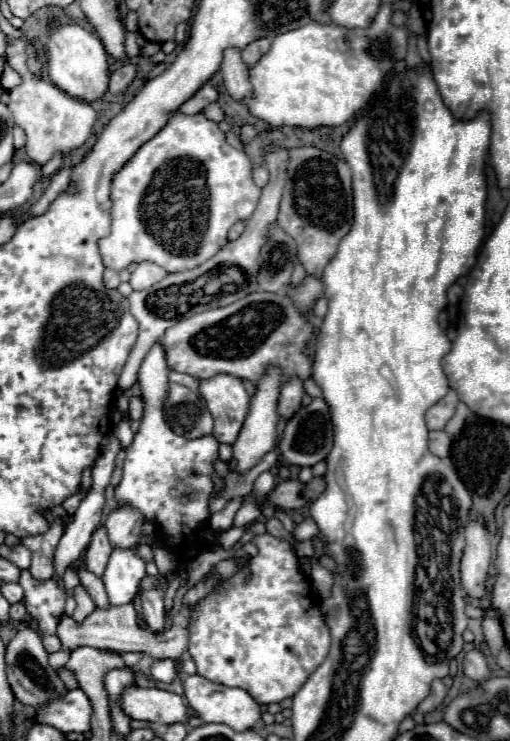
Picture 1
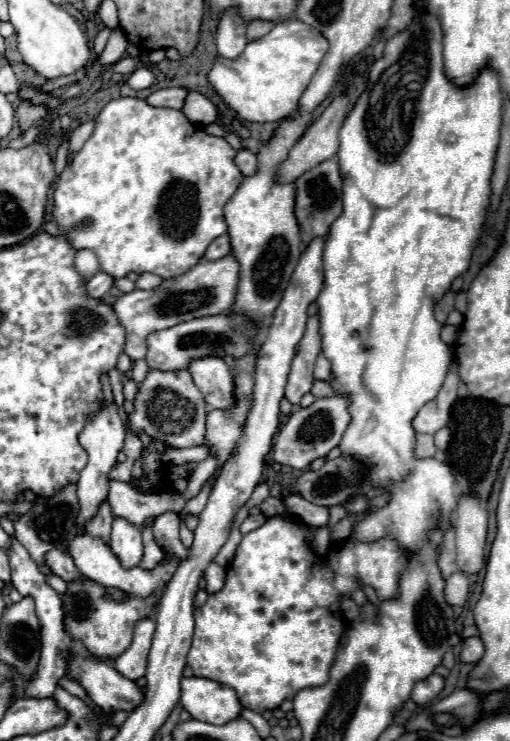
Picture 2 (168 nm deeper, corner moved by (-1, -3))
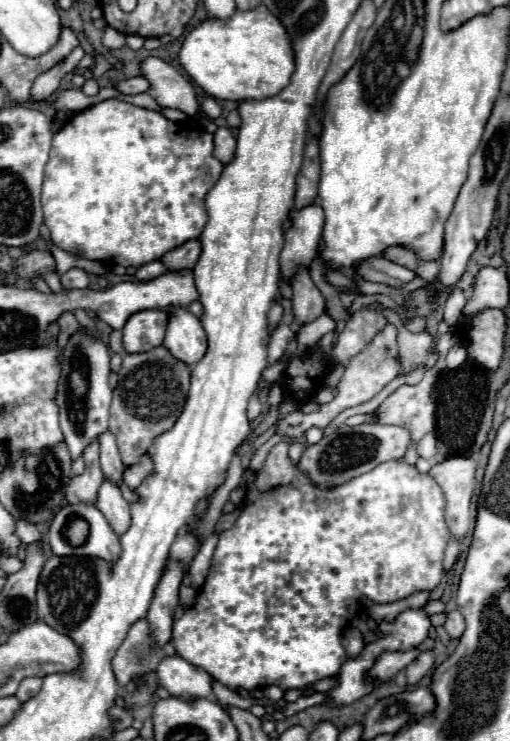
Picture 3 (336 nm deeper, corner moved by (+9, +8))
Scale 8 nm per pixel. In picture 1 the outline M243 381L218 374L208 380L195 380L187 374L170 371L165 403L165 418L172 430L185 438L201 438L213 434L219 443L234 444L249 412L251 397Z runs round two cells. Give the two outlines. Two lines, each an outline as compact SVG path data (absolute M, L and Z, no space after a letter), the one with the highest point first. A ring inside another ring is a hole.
M170 371L168 384L164 412L172 430L190 439L212 434L214 420L200 395L199 381L187 374Z
M218 374L208 380L199 381L200 395L207 402L208 412L214 420L213 436L219 443L234 444L239 437L239 432L243 428L245 418L249 412L251 397L243 386L243 381L228 376L227 374Z

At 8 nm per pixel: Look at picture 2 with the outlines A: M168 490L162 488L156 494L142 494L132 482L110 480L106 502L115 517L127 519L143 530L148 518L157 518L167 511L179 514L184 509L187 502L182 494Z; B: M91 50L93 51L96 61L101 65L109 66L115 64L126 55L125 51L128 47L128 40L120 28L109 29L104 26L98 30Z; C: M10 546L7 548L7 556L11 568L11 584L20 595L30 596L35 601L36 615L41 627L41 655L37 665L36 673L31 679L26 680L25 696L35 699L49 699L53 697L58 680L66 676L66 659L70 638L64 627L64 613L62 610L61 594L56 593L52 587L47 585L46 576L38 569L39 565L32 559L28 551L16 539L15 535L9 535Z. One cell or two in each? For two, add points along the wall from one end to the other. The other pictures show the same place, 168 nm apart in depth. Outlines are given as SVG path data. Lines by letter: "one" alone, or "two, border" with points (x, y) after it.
A: one
B: two, border (111, 30), (102, 52), (95, 57)
C: one

